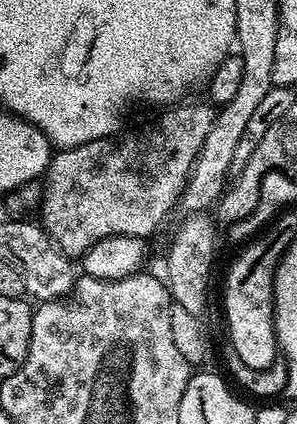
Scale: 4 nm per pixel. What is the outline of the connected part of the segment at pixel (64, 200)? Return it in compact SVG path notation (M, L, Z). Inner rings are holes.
M208 101L170 105L162 109L153 122L153 127L142 130L126 129L120 137L91 140L82 146L67 146L58 149L49 159L49 167L43 175L43 189L39 207L40 225L59 249L70 259L80 259L82 254L99 240L107 236L127 236L128 238L148 239L165 222L165 217L181 201L189 173L193 171L199 148L211 132L215 110Z

